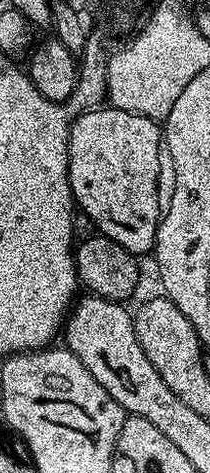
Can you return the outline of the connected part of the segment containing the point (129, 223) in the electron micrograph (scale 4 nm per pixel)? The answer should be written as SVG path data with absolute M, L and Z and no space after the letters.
M98 108L96 110L86 110L76 115L77 119L72 119L67 130L67 161L69 163L69 183L73 193L73 201L79 207L80 213L91 216L91 220L97 226L98 231L106 238L115 240L127 248L127 252L144 256L152 251L157 245L157 225L161 223L163 213L163 198L157 195L157 181L161 178L161 158L163 162L163 130L158 123L153 122L147 116L139 116L131 112L123 112L112 108Z

